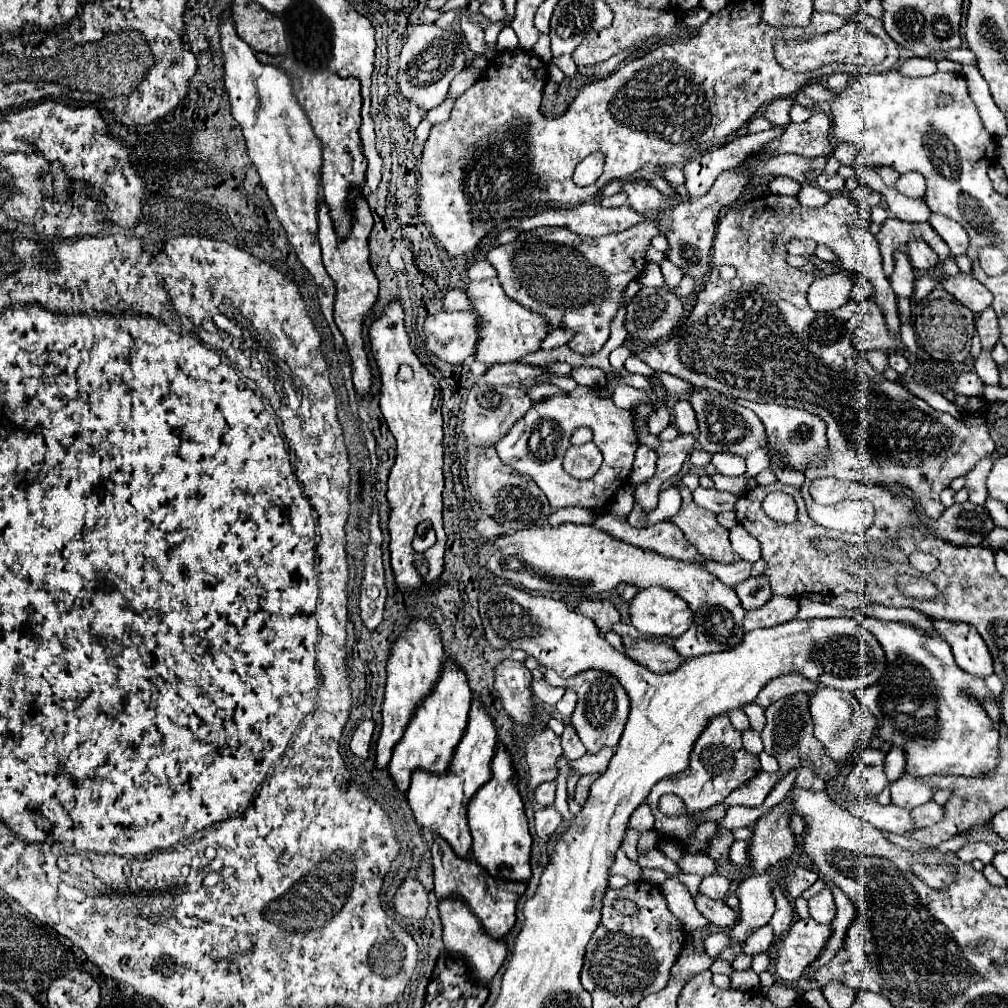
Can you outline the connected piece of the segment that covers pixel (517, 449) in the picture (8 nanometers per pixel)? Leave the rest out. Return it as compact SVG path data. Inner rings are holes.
M578 387L568 395L554 395L536 403L534 409L530 409L530 413L526 413L526 417L522 417L522 421L518 421L502 441L498 441L496 451L506 465L536 481L554 511L560 507L600 509L612 501L632 471L634 453L640 445L632 421L632 411L618 409L612 399L598 397L596 389ZM582 425L594 431L594 443L604 455L600 471L586 481L578 481L562 469L562 457L570 447L570 435Z

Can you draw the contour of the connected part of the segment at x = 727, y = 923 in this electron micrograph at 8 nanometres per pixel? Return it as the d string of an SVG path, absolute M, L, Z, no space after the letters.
M698 895L694 899L696 903L696 909L710 921L714 923L716 927L724 929L724 927L732 927L736 921L738 921L738 913L732 911L724 901L714 901L714 899L708 899L704 895Z

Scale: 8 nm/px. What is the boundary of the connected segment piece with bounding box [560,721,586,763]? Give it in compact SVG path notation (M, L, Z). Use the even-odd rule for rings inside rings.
M566 721L566 727L564 727L564 733L562 733L560 739L562 739L562 749L564 749L564 755L566 755L568 763L572 763L574 759L578 759L578 757L582 757L586 753L582 741L578 739L574 727L568 721Z

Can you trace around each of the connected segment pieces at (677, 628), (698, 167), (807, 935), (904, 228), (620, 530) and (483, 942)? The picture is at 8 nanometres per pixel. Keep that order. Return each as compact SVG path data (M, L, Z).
M660 587L638 591L630 603L630 623L650 637L678 639L692 625L692 617L676 593Z
M774 127L774 129L762 131L762 133L742 135L742 137L736 137L734 141L726 143L724 147L718 147L710 153L698 155L692 161L688 161L684 167L684 173L686 173L686 191L688 191L690 199L698 199L698 197L706 195L722 171L726 171L734 165L740 165L748 155L756 153L766 141L772 141L782 131L784 131L784 127Z
M800 919L790 925L790 933L782 939L774 969L784 983L794 983L802 977L802 973L820 957L828 939L832 935L832 927L824 923L816 923L814 919Z
M888 217L882 223L882 229L876 233L876 241L882 255L882 267L887 278L890 278L894 271L894 249L900 245L906 245L914 239L922 239L930 245L930 249L936 251L938 263L944 263L952 257L948 245L942 241L942 237L928 225L928 223L908 223L896 217Z
M608 513L608 515L600 515L594 521L594 525L620 541L632 543L642 549L656 551L666 557L674 557L682 561L710 561L708 557L700 555L694 549L694 545L686 541L682 529L678 529L670 521L660 521L650 527L632 527L628 525L628 521L618 521L616 517L610 517Z
M446 897L446 899L442 899L442 901L438 903L438 909L440 909L442 927L444 927L444 947L446 947L446 953L452 953L452 955L462 957L462 959L470 965L474 977L476 977L480 983L488 983L488 981L496 975L496 971L500 969L502 961L506 959L506 953L508 953L506 941L504 941L504 939L494 939L494 937L490 937L490 935L484 931L480 919L468 909L466 903L464 903L462 899L458 899L458 897Z

